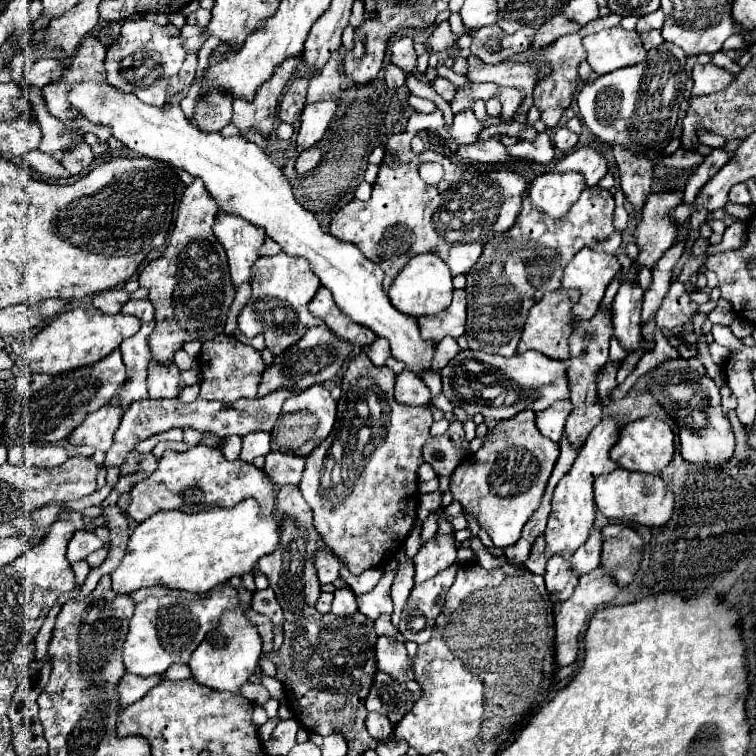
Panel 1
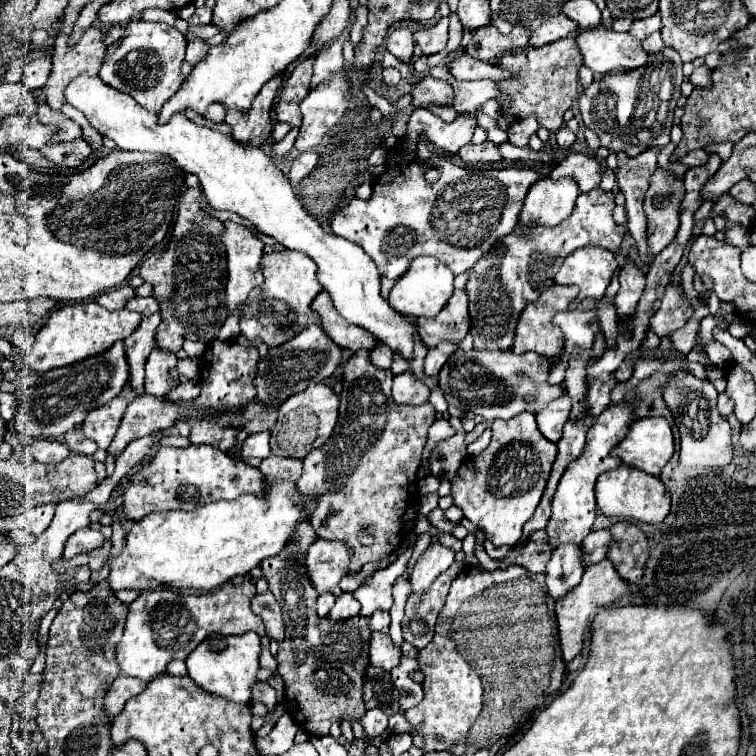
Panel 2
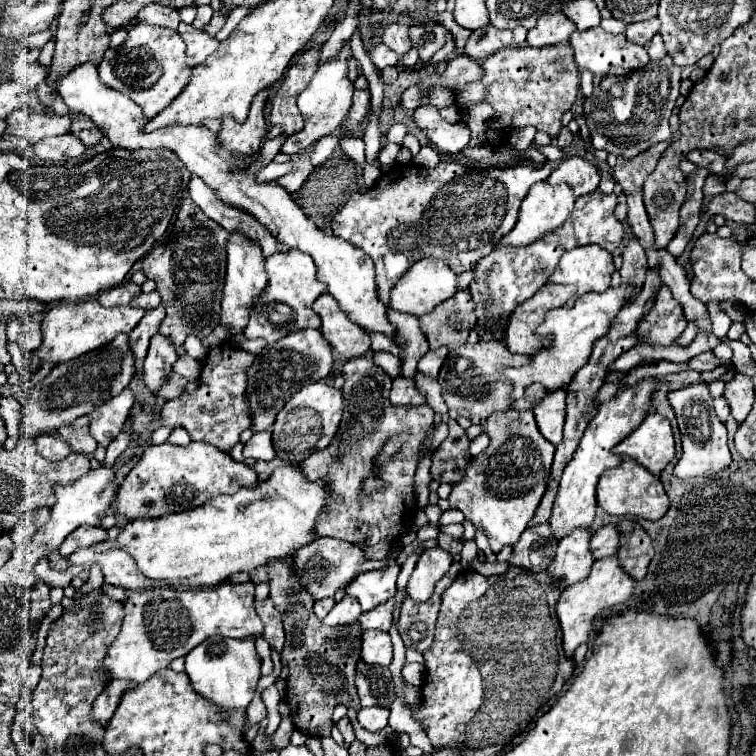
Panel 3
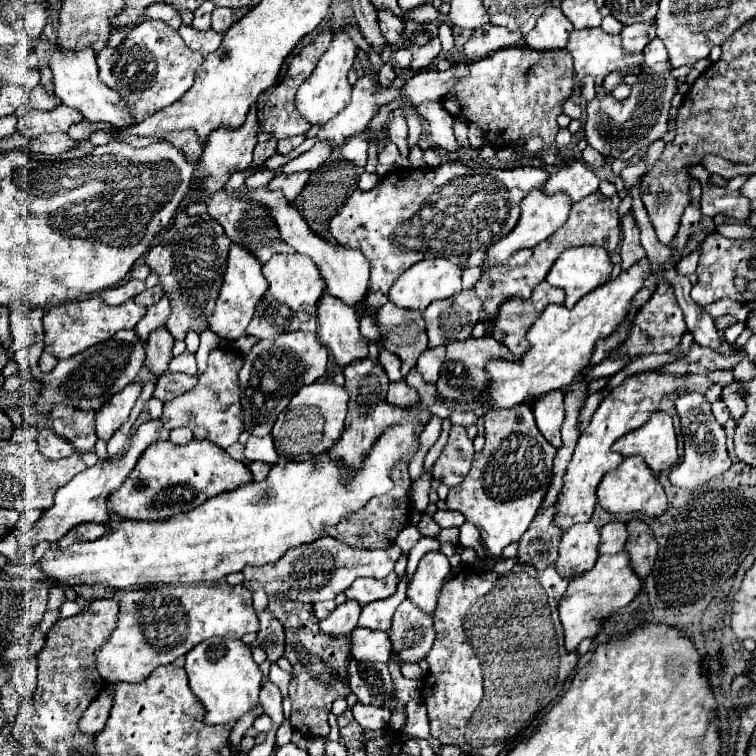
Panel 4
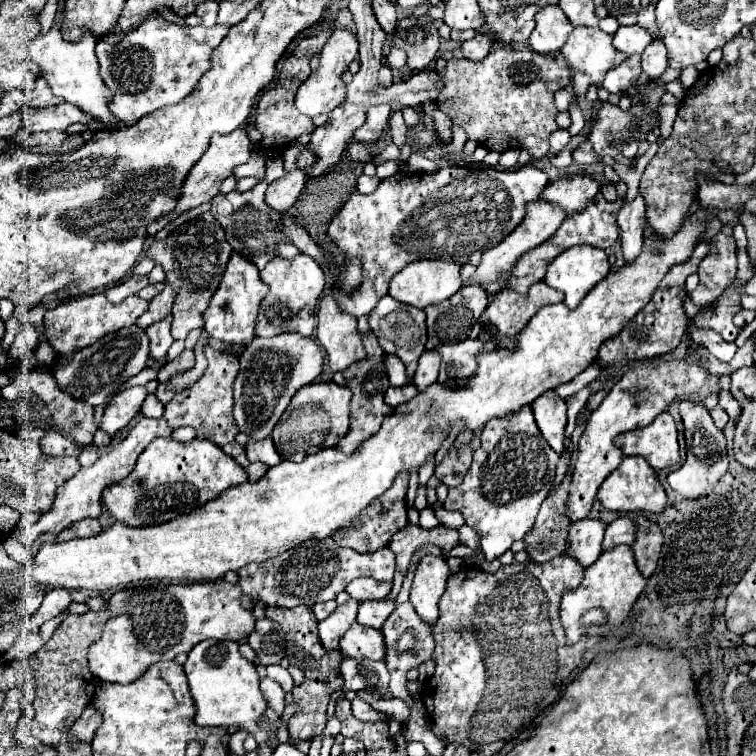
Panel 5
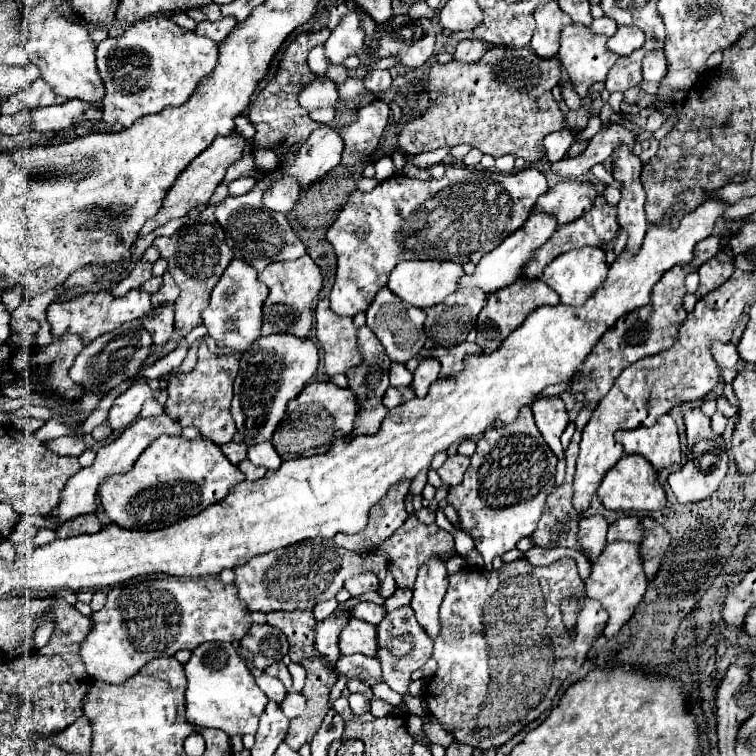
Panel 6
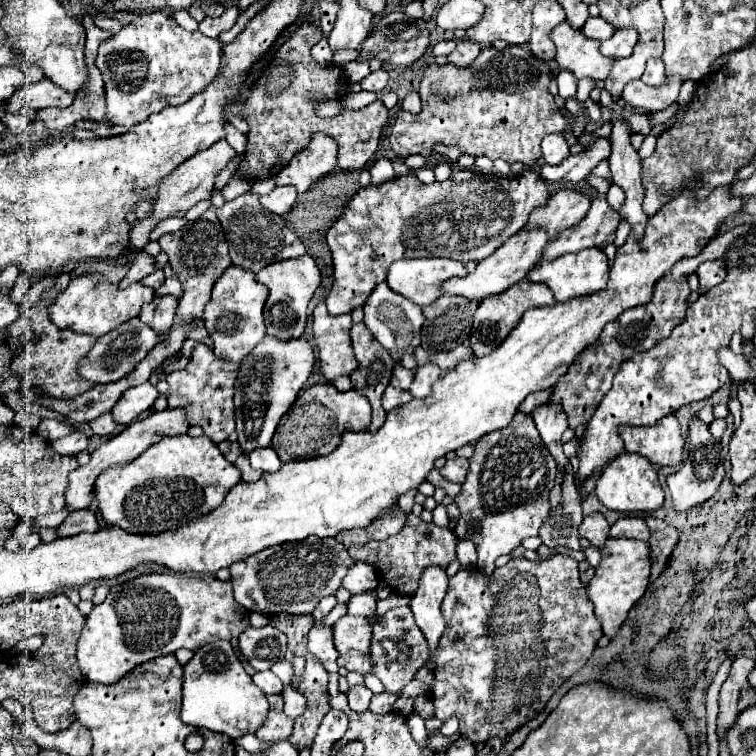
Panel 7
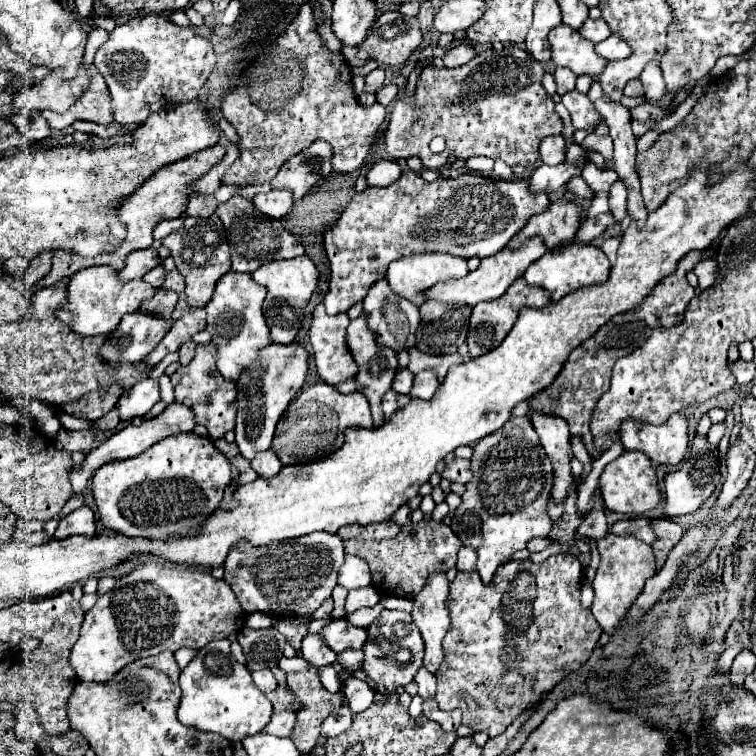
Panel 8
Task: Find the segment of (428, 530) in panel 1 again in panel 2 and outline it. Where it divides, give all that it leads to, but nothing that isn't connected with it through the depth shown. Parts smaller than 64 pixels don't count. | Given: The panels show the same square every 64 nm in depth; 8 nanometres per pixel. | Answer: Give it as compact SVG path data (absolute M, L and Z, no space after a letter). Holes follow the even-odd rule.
M429 533L421 534L413 549L412 557L407 565L406 572L411 573L418 558L426 551L432 541L432 536Z

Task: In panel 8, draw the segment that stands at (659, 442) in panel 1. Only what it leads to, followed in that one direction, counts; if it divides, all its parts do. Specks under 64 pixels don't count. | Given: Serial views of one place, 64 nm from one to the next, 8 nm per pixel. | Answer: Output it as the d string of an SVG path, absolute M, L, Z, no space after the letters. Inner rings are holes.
M672 414L664 424L648 424L644 420L624 420L620 426L620 440L624 450L640 450L650 456L652 464L680 464L688 450L688 420L682 414Z

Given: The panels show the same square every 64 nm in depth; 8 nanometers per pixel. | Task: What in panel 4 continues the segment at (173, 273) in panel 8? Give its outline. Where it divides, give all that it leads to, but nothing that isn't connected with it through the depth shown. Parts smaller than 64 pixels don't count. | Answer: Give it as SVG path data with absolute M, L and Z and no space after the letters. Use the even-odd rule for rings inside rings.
M162 296L152 308L148 308L146 316L136 324L136 334L140 338L148 338L148 334L156 328L160 328L170 316L170 300L168 296Z

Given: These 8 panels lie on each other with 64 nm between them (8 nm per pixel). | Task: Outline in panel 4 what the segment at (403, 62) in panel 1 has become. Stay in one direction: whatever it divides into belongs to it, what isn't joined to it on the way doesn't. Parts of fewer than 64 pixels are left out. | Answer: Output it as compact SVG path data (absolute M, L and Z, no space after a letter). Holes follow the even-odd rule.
M380 8L378 10L378 22L380 22L380 30L382 30L384 38L388 40L388 44L402 48L402 42L400 42L402 40L400 34L404 30L402 18L398 18L394 12L390 12L386 8Z

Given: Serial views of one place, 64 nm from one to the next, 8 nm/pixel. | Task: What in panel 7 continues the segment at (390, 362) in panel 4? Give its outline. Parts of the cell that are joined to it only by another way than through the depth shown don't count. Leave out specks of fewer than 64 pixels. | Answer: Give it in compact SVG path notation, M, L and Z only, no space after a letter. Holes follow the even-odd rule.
M396 364L392 380L390 380L390 386L392 388L400 388L400 390L408 390L412 380L414 380L414 370L406 370L400 364Z

